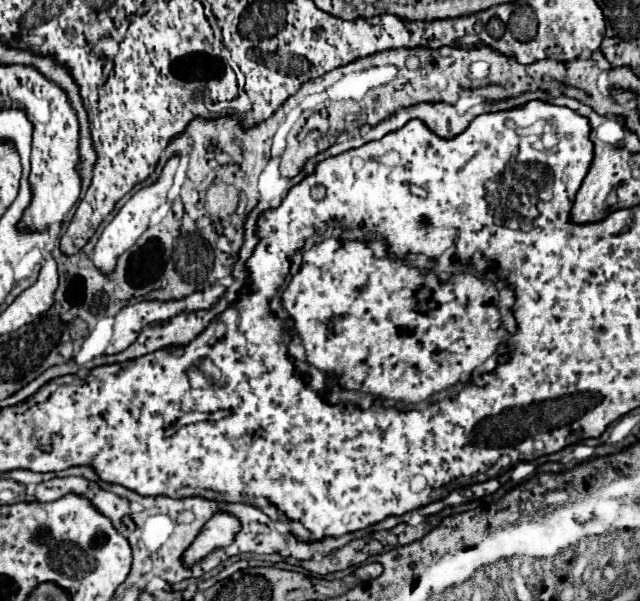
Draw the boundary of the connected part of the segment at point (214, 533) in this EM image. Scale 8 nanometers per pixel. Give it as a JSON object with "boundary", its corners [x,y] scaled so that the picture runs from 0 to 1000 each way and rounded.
{"boundary":[[[353,852],[334,855],[334,862],[328,865],[328,872],[322,872],[309,899],[303,899],[303,905],[291,915],[291,925],[288,925],[291,938],[306,938],[309,932],[316,932],[316,925],[331,918],[334,912],[359,905],[369,885],[372,885],[372,865],[366,865],[366,859]]]}

